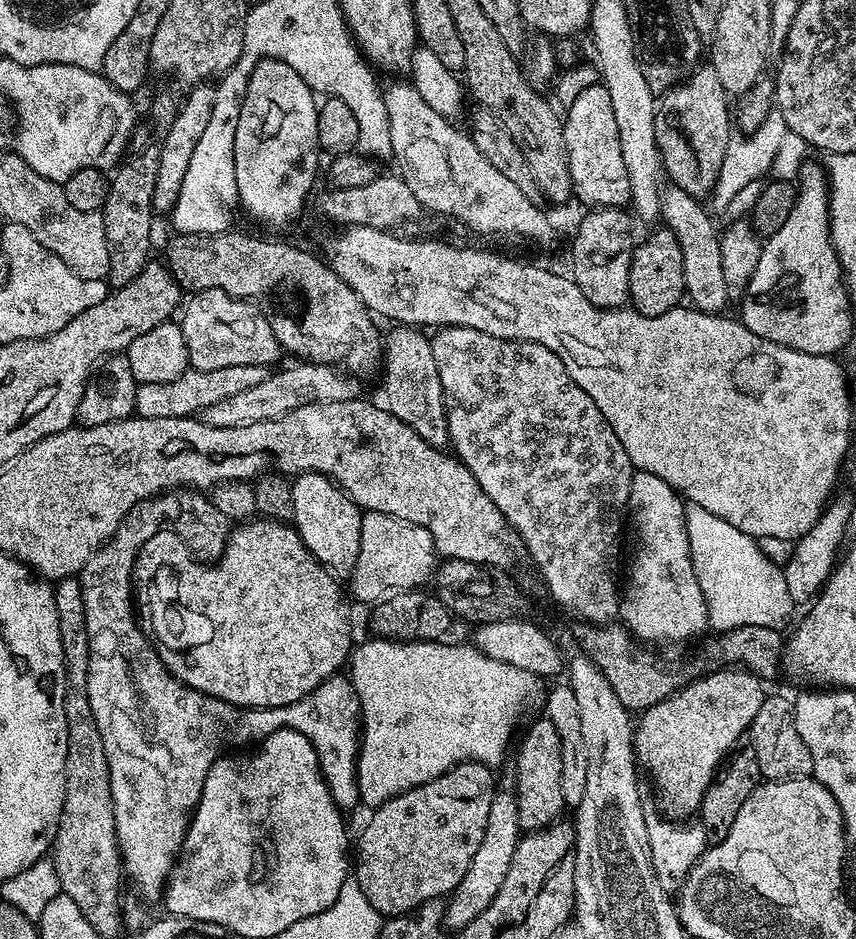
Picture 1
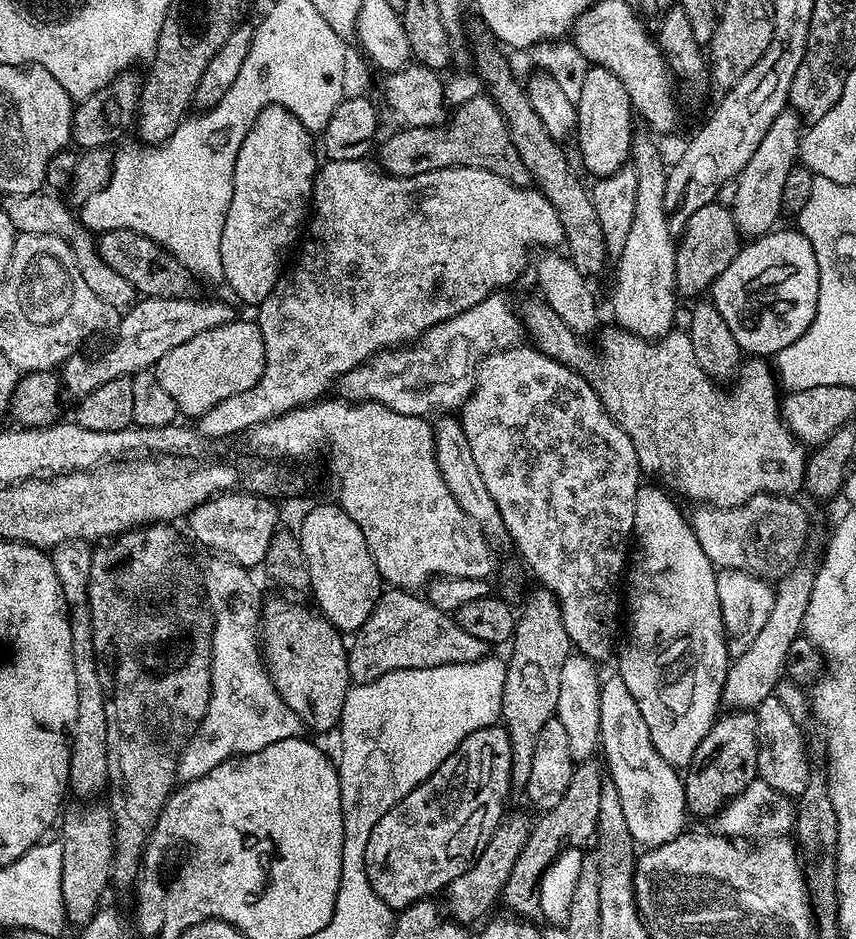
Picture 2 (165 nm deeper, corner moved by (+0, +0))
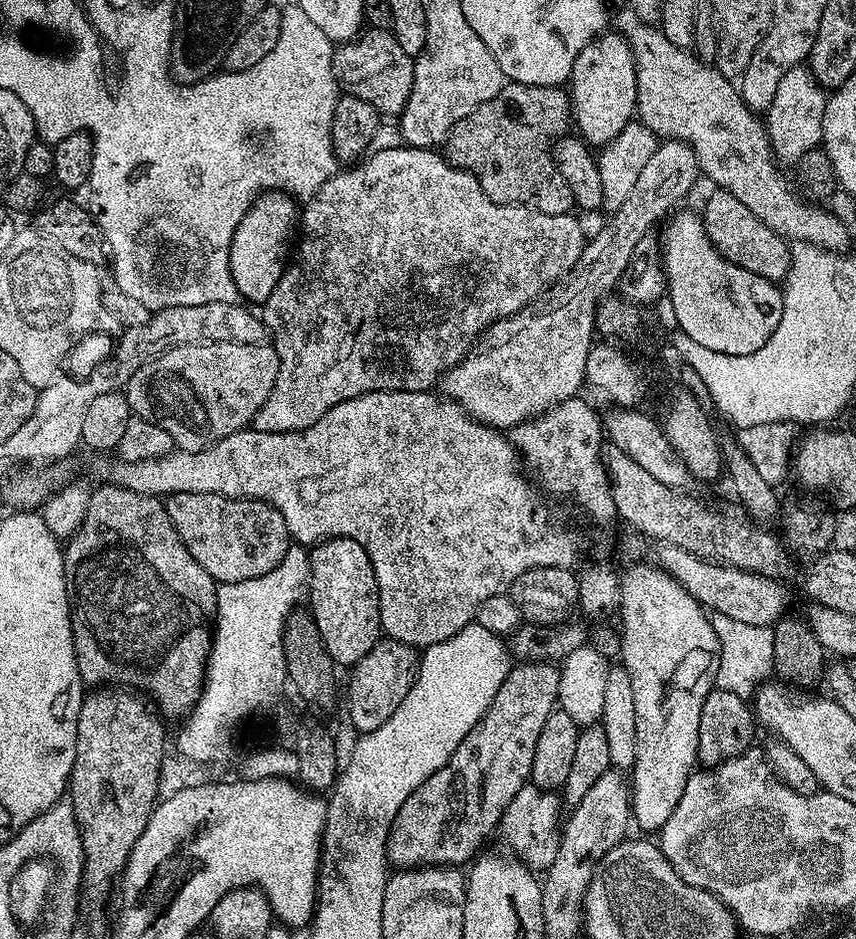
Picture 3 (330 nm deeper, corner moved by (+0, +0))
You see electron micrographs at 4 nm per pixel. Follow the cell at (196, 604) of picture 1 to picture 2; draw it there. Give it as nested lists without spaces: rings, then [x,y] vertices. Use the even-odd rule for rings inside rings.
[[[272,600],[269,604],[267,601],[263,605],[262,659],[285,708],[298,714],[305,729],[328,732],[339,725],[350,687],[349,645],[344,644],[345,637],[332,623],[319,611],[309,608],[299,608],[284,600]]]

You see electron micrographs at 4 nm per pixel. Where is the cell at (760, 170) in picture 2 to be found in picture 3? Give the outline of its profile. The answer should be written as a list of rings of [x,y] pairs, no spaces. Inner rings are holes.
[[[801,66],[782,74],[782,82],[774,93],[774,102],[770,102],[766,113],[768,141],[772,143],[773,157],[781,165],[794,166],[806,150],[821,147],[822,114],[827,101],[825,89],[813,78],[811,68]]]

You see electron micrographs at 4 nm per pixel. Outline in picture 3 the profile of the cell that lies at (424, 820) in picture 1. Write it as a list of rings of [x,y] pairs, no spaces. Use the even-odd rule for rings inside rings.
[[[520,662],[508,671],[498,694],[494,694],[494,702],[470,734],[462,738],[446,766],[430,774],[402,802],[388,835],[389,865],[400,870],[464,866],[483,849],[484,839],[497,831],[506,806],[531,777],[534,746],[538,746],[538,734],[542,734],[546,718],[557,707],[559,681],[559,667],[552,662]]]

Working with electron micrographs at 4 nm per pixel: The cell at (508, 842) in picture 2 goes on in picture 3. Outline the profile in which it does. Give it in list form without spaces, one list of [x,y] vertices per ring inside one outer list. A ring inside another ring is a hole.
[[[525,782],[514,794],[510,806],[506,806],[504,816],[498,825],[498,836],[509,844],[511,855],[521,860],[533,874],[543,874],[558,858],[560,849],[560,833],[562,831],[562,800],[556,792],[548,792],[545,788]]]

